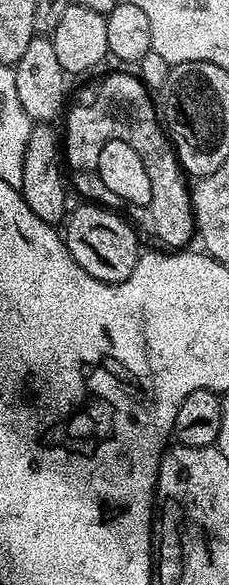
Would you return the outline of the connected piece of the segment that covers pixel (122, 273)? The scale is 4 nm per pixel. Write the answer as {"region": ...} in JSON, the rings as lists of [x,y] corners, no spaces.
{"region":[[[81,203],[77,211],[67,214],[66,225],[65,240],[69,255],[73,255],[77,264],[89,275],[93,275],[93,279],[108,281],[110,285],[129,279],[141,256],[139,237],[117,214],[99,205]]]}

